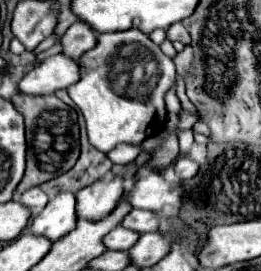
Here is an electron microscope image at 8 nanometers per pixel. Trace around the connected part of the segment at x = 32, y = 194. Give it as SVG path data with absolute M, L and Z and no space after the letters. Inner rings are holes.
M35 186L35 188L29 188L23 196L21 196L21 202L25 204L25 206L29 206L29 208L43 208L45 204L47 204L47 194L39 188L39 186Z

